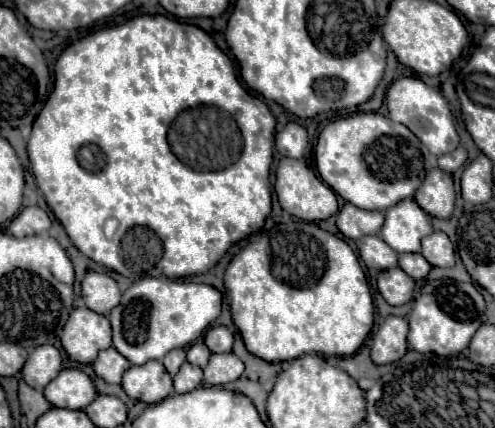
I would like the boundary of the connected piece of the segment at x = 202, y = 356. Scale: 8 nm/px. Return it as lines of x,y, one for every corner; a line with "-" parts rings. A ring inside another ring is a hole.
199,339
197,343
193,343
193,345
187,349
187,361
189,361
191,365
201,367
201,369
207,365
209,355
211,355
211,351
207,349
207,345
205,345
201,339

